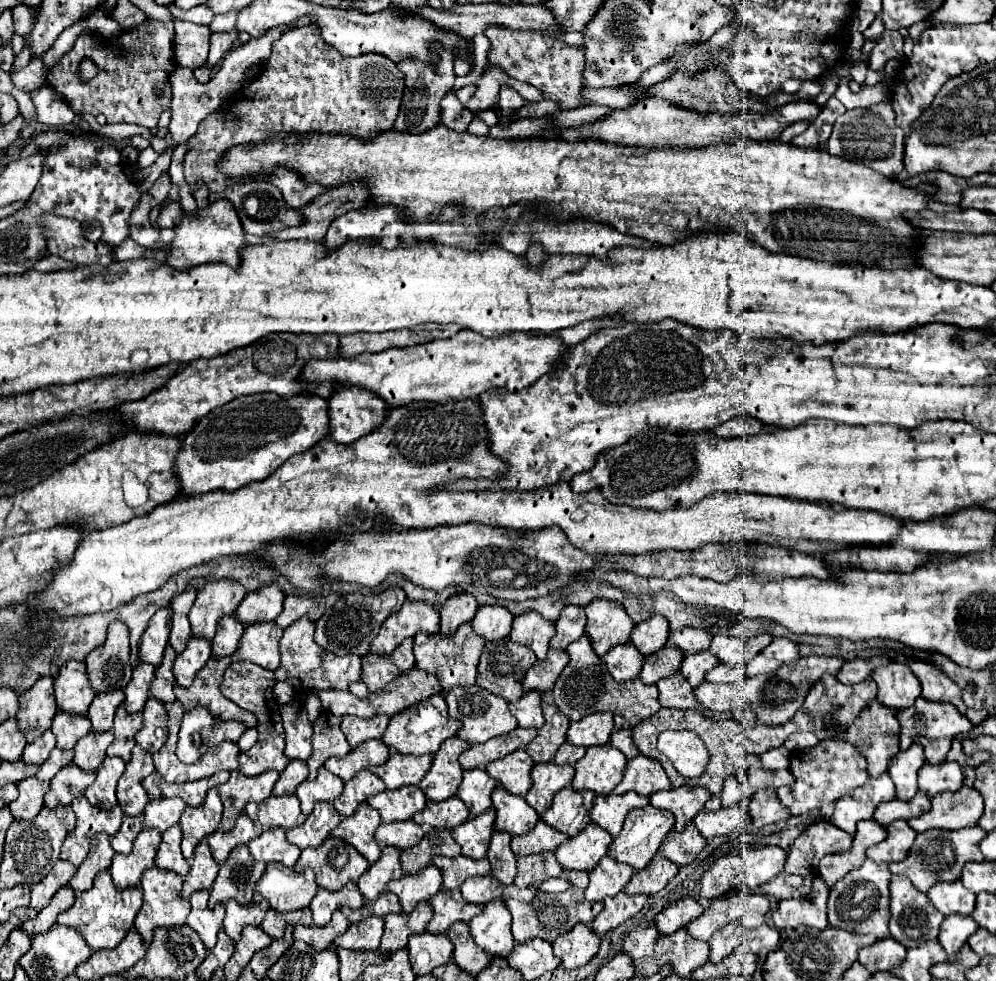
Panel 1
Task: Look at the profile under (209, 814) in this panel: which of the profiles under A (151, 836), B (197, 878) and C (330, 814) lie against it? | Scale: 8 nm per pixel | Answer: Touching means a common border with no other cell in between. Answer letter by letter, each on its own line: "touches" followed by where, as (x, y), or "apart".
A: apart
B: touches (194, 849)
C: apart

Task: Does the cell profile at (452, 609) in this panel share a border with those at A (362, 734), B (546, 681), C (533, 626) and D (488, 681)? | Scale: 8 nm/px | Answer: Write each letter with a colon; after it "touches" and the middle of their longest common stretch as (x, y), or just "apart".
A: apart
B: apart
C: apart
D: apart

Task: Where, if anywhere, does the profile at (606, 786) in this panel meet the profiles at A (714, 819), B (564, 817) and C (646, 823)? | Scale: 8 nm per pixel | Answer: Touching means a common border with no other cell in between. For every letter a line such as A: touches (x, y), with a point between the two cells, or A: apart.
A: apart
B: touches (583, 789)
C: apart

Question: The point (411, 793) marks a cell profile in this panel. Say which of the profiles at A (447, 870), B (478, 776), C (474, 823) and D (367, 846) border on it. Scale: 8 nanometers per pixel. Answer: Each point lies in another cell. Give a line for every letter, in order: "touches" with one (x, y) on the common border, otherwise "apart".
A: apart
B: apart
C: apart
D: touches (376, 809)

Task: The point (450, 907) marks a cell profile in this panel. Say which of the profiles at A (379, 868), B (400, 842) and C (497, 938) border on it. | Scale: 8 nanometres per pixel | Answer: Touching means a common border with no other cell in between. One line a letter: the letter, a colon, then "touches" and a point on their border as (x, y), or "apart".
A: apart
B: apart
C: touches (478, 914)

